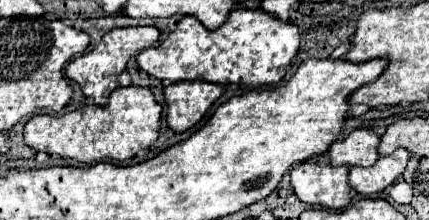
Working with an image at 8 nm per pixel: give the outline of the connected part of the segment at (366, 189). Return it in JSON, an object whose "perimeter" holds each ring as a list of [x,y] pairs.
{"perimeter":[[[396,149],[392,155],[380,157],[372,167],[352,167],[348,183],[364,197],[380,193],[404,173],[408,159],[410,153],[406,153],[406,149]]]}

